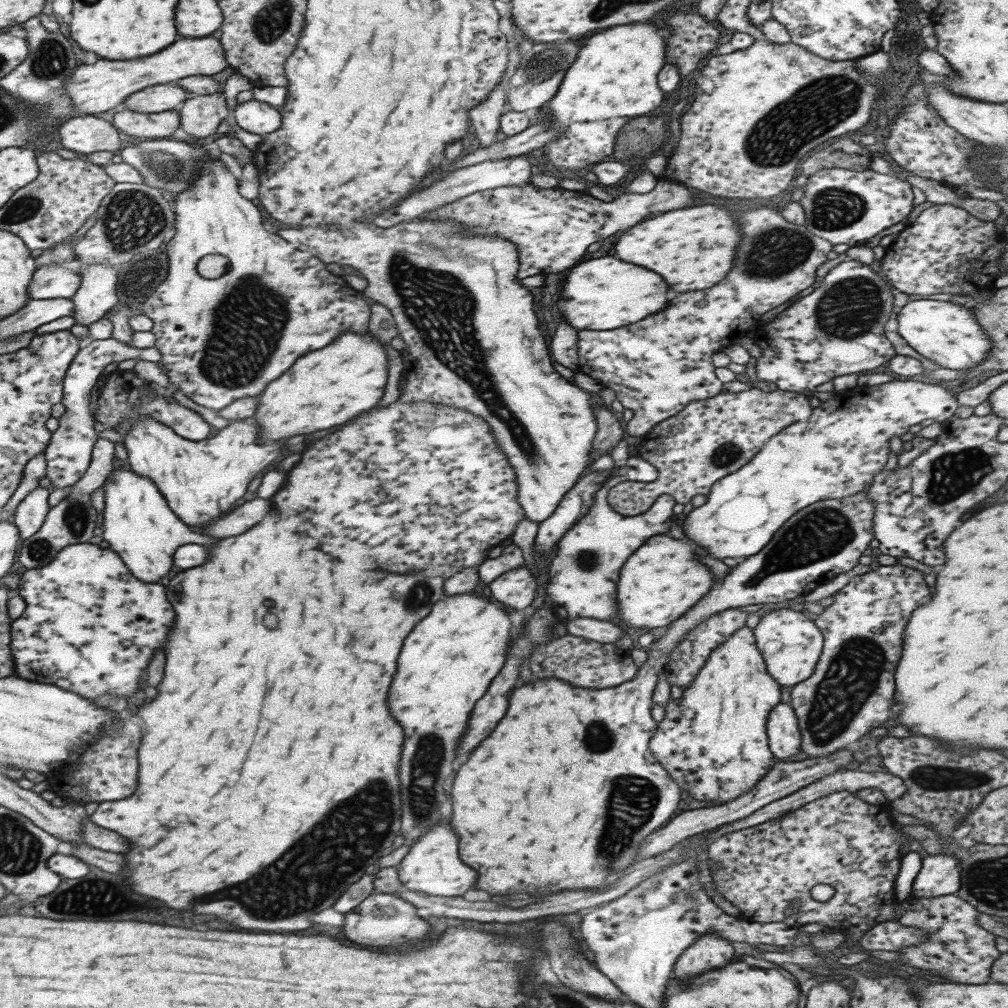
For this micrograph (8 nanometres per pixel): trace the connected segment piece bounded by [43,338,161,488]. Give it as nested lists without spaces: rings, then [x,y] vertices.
[[[107,338],[107,340],[99,340],[99,342],[89,342],[83,344],[81,350],[75,354],[73,362],[69,364],[65,378],[63,378],[63,408],[65,412],[57,418],[59,428],[55,432],[51,432],[49,444],[43,450],[45,454],[45,462],[47,462],[47,478],[53,482],[55,488],[67,488],[67,486],[75,486],[77,480],[87,472],[89,464],[91,464],[91,452],[97,438],[97,432],[93,430],[95,426],[95,416],[89,408],[91,402],[91,390],[97,382],[97,378],[103,374],[105,366],[111,362],[121,362],[121,360],[143,360],[143,362],[161,362],[161,354],[155,346],[149,348],[131,348],[115,338]]]

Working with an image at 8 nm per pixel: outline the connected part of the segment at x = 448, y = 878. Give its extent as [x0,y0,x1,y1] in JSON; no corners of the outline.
[397,824,477,896]

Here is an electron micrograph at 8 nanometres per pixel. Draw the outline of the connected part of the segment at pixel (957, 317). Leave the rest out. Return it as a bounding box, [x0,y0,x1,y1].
[897,300,993,372]

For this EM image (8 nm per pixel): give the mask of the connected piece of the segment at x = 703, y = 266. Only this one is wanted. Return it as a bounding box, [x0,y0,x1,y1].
[615,206,739,292]

